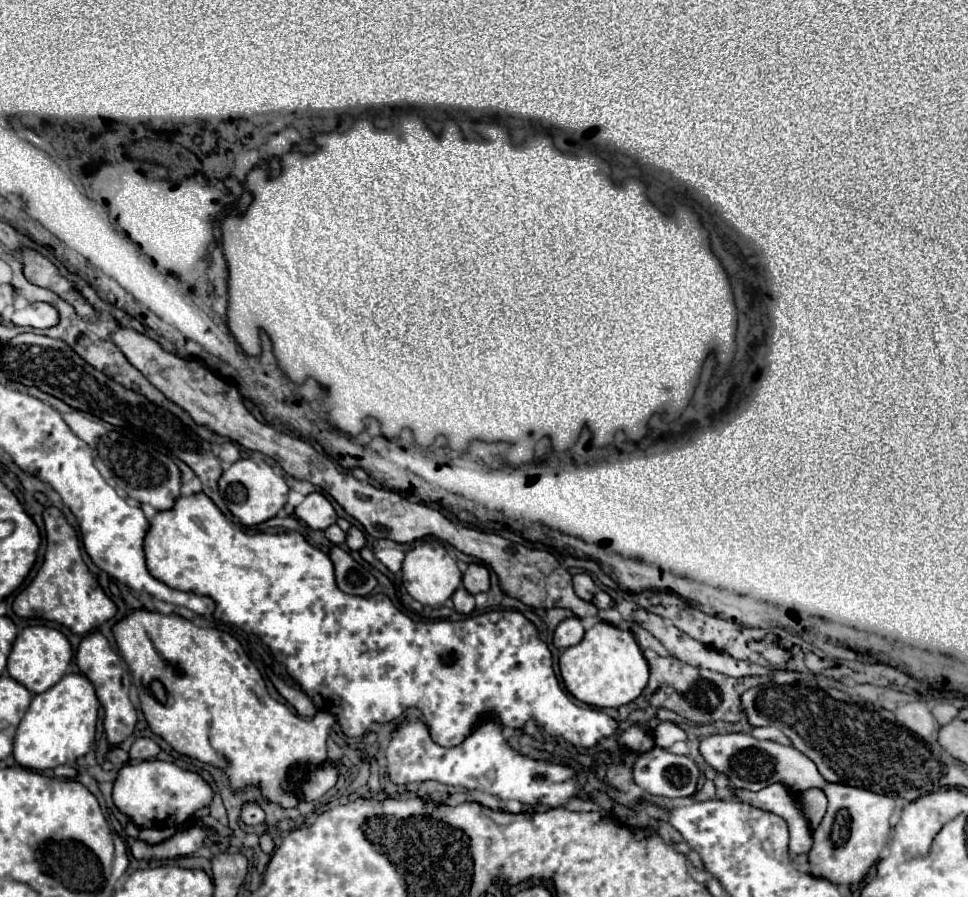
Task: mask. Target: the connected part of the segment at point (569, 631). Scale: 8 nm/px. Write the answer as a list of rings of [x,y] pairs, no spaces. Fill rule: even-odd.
[[[570,617],[570,619],[564,619],[556,631],[554,631],[554,645],[556,647],[572,647],[576,643],[580,643],[584,637],[584,627],[582,627],[582,621],[578,617]]]

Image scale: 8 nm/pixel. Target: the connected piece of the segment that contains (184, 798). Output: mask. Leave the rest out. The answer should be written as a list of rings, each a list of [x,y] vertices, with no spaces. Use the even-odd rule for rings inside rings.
[[[140,761],[136,765],[124,765],[114,783],[114,803],[116,807],[128,815],[140,829],[144,827],[178,827],[188,817],[194,815],[196,809],[206,807],[212,801],[212,793],[202,791],[202,781],[194,773],[186,777],[186,771],[166,761]]]

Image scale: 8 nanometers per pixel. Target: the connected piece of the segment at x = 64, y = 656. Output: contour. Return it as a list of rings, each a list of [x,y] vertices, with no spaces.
[[[34,625],[34,627],[26,627],[16,637],[12,653],[8,657],[8,675],[16,679],[20,685],[24,685],[30,693],[38,695],[50,689],[54,683],[58,683],[58,679],[62,679],[70,661],[72,661],[72,647],[68,639],[56,629]]]

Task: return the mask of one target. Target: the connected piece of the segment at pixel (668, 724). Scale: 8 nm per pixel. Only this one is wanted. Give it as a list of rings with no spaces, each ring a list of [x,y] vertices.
[[[664,721],[654,729],[654,741],[662,749],[668,749],[672,743],[684,741],[684,739],[686,739],[686,733],[678,725],[674,725],[672,721]]]

